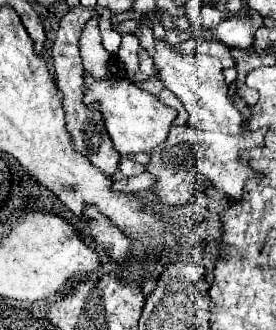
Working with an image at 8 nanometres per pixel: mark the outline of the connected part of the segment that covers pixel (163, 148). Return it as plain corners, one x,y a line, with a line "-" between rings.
173,126
169,138
157,146
151,154
151,162
147,164
147,172
151,172
157,178
155,184
155,194
159,196
161,202
171,204
171,206
179,206
185,204
193,192
195,192
195,174
191,174
191,166
195,166
195,161
204,160
204,153
195,148
195,144
200,144
204,140
204,132
195,130
191,126

